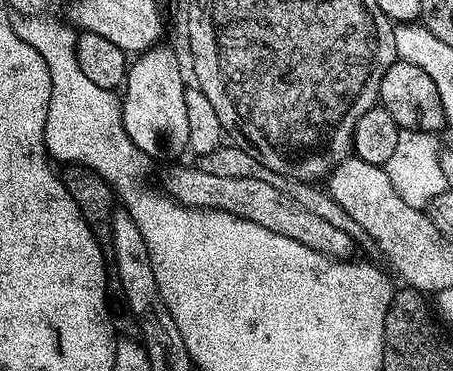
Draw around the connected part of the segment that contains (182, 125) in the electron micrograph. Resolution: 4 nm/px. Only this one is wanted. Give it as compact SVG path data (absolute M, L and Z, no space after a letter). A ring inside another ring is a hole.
M158 46L154 49L149 49L147 52L141 52L135 57L128 65L128 74L122 85L122 103L120 109L122 110L122 118L124 119L124 129L126 134L130 138L130 142L136 148L137 153L143 154L144 152L148 156L153 156L156 160L168 160L164 162L172 162L175 156L185 155L188 152L188 139L190 138L190 126L186 119L186 94L184 89L186 87L186 81L184 81L184 72L180 69L180 60L174 53L170 52L165 46Z

